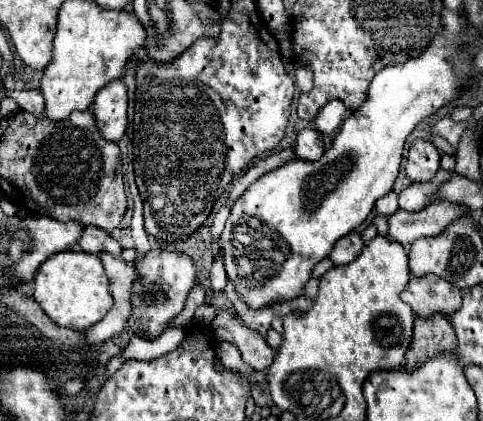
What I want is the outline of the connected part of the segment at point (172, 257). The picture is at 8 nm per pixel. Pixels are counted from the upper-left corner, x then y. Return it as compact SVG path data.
M149 251L135 265L137 281L133 281L133 299L131 299L131 317L129 327L143 337L155 339L167 327L167 321L183 311L187 293L195 285L195 263L187 253L179 251Z

